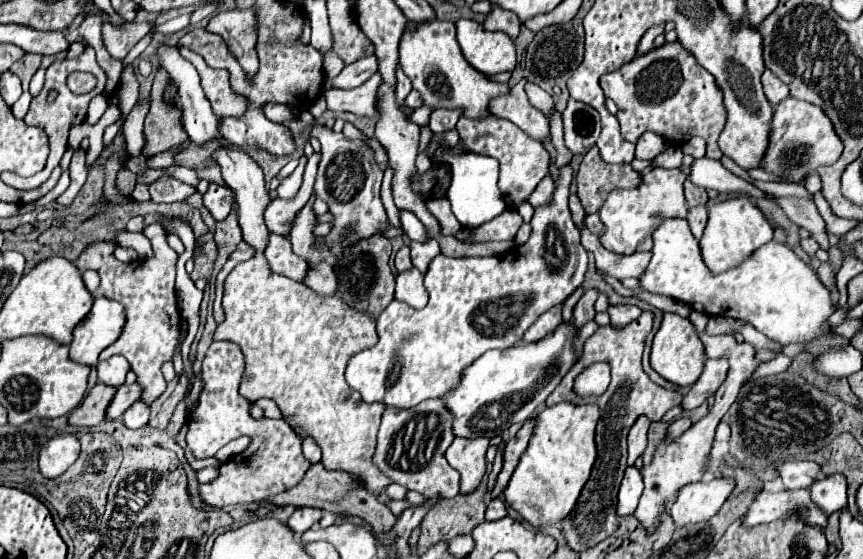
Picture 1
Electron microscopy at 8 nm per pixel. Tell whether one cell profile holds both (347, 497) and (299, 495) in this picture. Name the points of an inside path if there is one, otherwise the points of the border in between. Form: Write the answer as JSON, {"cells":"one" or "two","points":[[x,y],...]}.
{"cells":"one","points":[[323,496]]}

